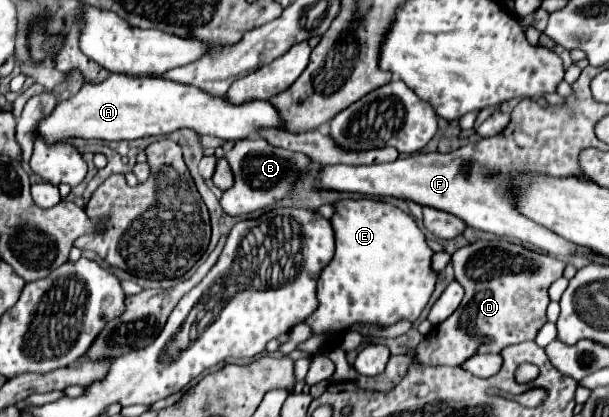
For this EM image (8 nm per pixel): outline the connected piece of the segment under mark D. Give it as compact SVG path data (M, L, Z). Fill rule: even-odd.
M492 240L492 242L474 242L452 254L452 266L456 280L464 286L466 294L458 310L444 320L444 324L436 326L418 346L414 356L392 356L384 374L364 378L356 374L356 370L348 364L346 352L342 348L332 350L328 356L336 364L336 372L332 376L334 382L348 380L356 382L362 390L388 392L404 374L408 374L408 366L460 366L474 354L498 354L502 348L520 344L526 340L534 340L538 330L546 322L546 308L550 304L548 286L558 280L564 272L564 262L546 254L538 254L524 246L512 244L508 240Z

